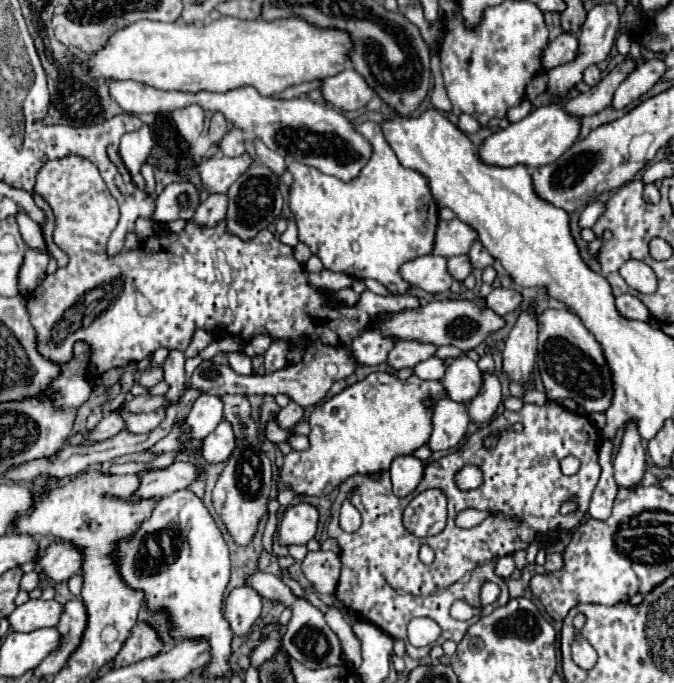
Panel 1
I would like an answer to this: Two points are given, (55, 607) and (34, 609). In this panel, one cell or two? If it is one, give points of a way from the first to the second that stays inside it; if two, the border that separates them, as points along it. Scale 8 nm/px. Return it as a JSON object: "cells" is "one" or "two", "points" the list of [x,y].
{"cells":"one","points":[[53,612]]}

